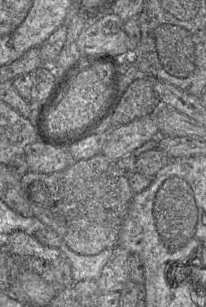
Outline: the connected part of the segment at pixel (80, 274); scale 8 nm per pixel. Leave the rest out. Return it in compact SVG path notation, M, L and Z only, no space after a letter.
M63 240L59 249L70 263L74 283L83 280L97 281L114 250L107 248L96 255L81 255L72 251Z

